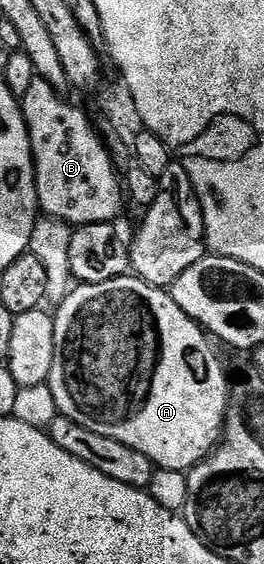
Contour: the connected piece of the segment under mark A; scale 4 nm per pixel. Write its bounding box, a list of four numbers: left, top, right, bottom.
[49,276,232,471]

